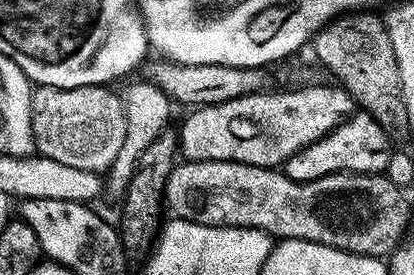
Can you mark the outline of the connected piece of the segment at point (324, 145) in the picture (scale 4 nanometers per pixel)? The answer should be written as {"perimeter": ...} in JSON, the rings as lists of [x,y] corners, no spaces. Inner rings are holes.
{"perimeter":[[[358,111],[316,143],[296,151],[286,160],[284,171],[297,181],[311,181],[333,173],[382,173],[392,154],[390,141],[391,134],[371,113]]]}

